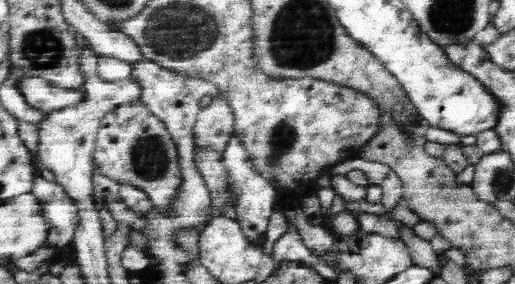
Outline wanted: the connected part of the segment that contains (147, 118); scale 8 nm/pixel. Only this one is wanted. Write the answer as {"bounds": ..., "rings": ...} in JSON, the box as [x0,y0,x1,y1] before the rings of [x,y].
{"bounds":[93,101,180,210],"rings":[[[141,101],[118,105],[112,112],[104,114],[98,122],[96,142],[94,144],[93,162],[99,166],[98,172],[118,184],[131,184],[150,197],[153,206],[164,210],[176,196],[180,186],[180,171],[178,171],[178,155],[176,145],[170,139],[170,133],[160,119],[148,110]]]}

